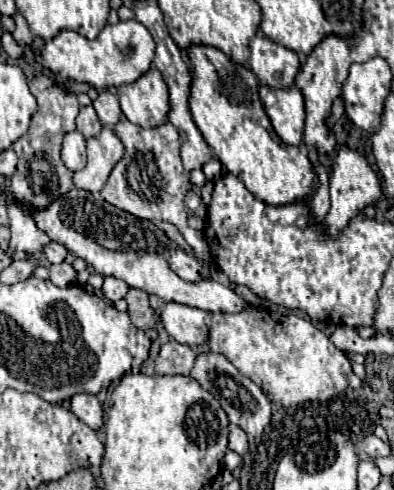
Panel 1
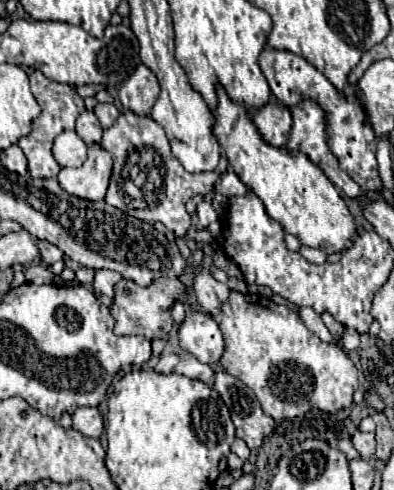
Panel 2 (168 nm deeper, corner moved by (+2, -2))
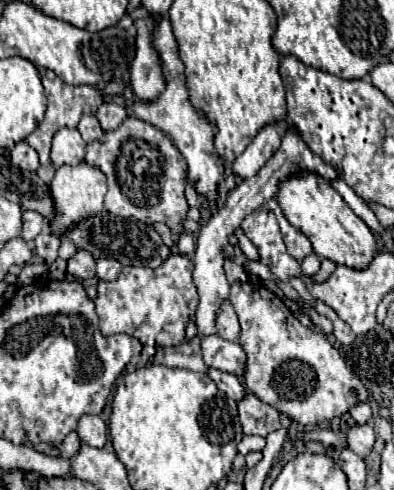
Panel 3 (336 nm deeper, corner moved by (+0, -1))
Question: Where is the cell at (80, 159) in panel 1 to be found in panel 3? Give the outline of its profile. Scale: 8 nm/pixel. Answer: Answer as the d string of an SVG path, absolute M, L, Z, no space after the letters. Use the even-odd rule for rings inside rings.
M60 129L52 139L50 159L56 167L82 163L86 157L86 141L80 137L78 129Z

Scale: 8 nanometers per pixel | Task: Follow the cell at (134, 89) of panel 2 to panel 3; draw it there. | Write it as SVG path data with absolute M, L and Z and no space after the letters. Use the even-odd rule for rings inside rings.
M152 17L138 19L136 27L138 27L136 57L130 67L130 83L138 99L154 101L164 89L164 75L158 63L158 53L150 45L150 33L154 27L154 19Z

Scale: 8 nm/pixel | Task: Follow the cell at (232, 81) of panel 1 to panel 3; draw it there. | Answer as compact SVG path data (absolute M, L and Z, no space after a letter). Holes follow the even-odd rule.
M296 171L280 181L276 201L288 223L310 239L314 253L320 257L348 267L366 267L372 261L372 255L376 253L372 231L358 215L354 215L328 179L314 171Z

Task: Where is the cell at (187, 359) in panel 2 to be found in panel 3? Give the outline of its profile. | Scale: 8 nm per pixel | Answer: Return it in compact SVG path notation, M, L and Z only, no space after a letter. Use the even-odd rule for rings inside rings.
M208 369L208 377L220 387L220 391L224 391L228 397L232 397L236 401L246 391L246 387L242 387L240 379L232 373L224 373L224 371L218 371L218 369Z

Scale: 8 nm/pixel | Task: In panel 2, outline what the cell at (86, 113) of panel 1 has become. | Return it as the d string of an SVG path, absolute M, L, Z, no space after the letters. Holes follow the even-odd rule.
M82 112L76 120L76 134L88 144L98 144L102 138L102 126L98 122L98 118L94 116L94 112Z

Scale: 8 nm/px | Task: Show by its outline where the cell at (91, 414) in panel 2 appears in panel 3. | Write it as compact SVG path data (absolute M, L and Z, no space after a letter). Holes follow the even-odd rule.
M82 415L78 421L78 437L90 447L104 447L106 443L106 423L98 415Z

